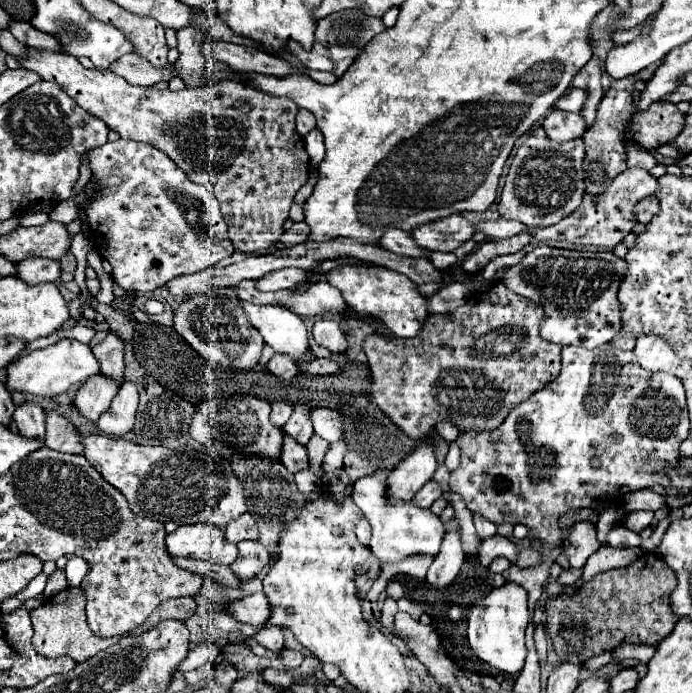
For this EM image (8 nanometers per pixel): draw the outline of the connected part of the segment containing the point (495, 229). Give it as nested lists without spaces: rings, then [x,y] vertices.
[[[495,219],[495,221],[479,221],[475,223],[475,233],[483,233],[485,239],[503,239],[513,237],[523,231],[523,225],[519,221],[509,219]]]

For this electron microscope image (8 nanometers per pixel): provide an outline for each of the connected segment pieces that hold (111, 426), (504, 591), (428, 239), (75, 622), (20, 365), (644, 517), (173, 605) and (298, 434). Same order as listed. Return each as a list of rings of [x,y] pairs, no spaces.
[[[123,381],[123,385],[119,387],[119,393],[115,395],[109,411],[105,411],[99,417],[97,427],[105,435],[117,435],[117,437],[125,435],[135,425],[137,403],[139,403],[137,385],[133,381]]]
[[[503,583],[501,587],[489,589],[483,597],[475,601],[467,619],[467,639],[473,653],[485,663],[505,671],[517,673],[525,663],[525,629],[529,625],[529,607],[527,607],[527,591],[517,583]]]
[[[449,215],[439,221],[423,223],[411,231],[411,237],[419,247],[429,251],[445,251],[445,253],[457,249],[463,241],[471,239],[471,235],[473,235],[473,225],[465,221],[461,215]]]
[[[67,587],[47,599],[41,607],[31,611],[33,621],[33,649],[43,657],[71,657],[77,663],[87,661],[89,657],[97,655],[99,651],[107,649],[113,639],[99,639],[91,633],[85,621],[85,593],[81,587]]]
[[[59,339],[57,343],[37,349],[25,357],[21,357],[17,363],[7,367],[7,389],[9,391],[23,391],[43,397],[55,397],[59,393],[65,393],[71,385],[87,381],[87,377],[93,377],[101,373],[101,363],[93,355],[93,349],[89,343],[81,343],[75,339]]]
[[[631,511],[625,519],[625,527],[631,531],[643,531],[647,525],[651,525],[653,521],[653,511]]]
[[[173,597],[173,599],[167,599],[167,601],[163,601],[163,603],[151,613],[151,617],[143,623],[143,629],[139,629],[139,633],[151,629],[153,625],[157,625],[159,621],[165,621],[165,619],[185,621],[185,619],[189,619],[193,613],[195,613],[195,601],[193,601],[191,597]]]
[[[301,403],[293,405],[293,415],[283,427],[283,431],[291,435],[295,441],[299,441],[301,445],[305,445],[313,435],[313,423],[309,413],[311,413],[309,405],[301,405]]]

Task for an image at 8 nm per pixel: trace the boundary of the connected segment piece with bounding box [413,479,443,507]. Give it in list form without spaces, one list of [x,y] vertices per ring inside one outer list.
[[[427,481],[427,485],[423,485],[423,489],[419,489],[419,493],[413,497],[415,499],[415,503],[419,505],[419,507],[431,507],[431,503],[435,501],[435,499],[439,499],[443,495],[443,491],[441,491],[441,487],[437,485],[437,481]]]

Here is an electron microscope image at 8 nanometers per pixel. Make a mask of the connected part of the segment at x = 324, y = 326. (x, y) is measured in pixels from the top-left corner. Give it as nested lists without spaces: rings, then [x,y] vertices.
[[[333,319],[315,321],[311,335],[313,335],[313,339],[315,339],[321,347],[325,347],[325,349],[329,349],[329,351],[347,351],[345,333],[343,333],[343,329],[339,327],[339,323],[333,321]]]

